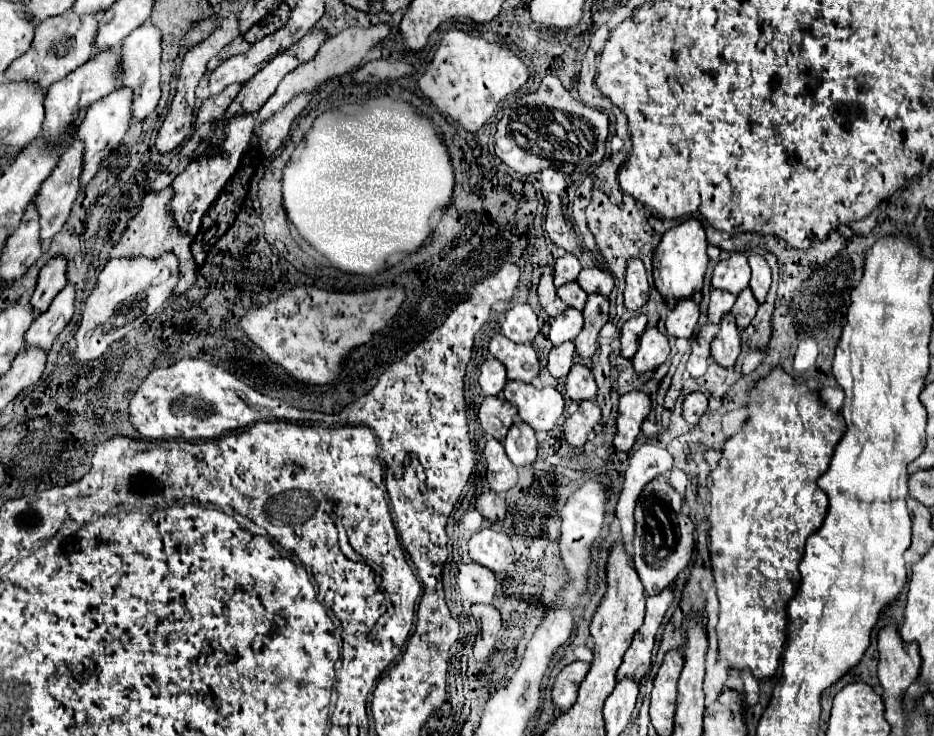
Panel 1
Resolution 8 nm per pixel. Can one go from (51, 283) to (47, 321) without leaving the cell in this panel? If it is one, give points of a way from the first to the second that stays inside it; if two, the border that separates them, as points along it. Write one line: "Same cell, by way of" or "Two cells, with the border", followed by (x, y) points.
Two cells, with the border (36, 314), (45, 312), (54, 301), (54, 298), (60, 293), (60, 290), (69, 283)

